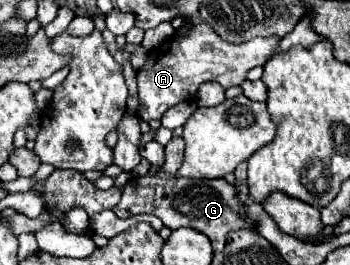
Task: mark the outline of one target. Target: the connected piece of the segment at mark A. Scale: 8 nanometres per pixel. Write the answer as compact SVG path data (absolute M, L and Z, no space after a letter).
M196 24L192 26L190 34L178 36L170 48L168 54L158 54L156 58L150 56L144 64L144 68L137 76L138 93L140 99L140 118L142 120L160 120L162 114L180 104L196 98L198 86L204 82L218 82L224 88L240 86L246 80L246 74L254 66L264 66L270 60L270 52L278 46L280 38L254 38L246 44L226 44L220 36L212 32L208 24Z

